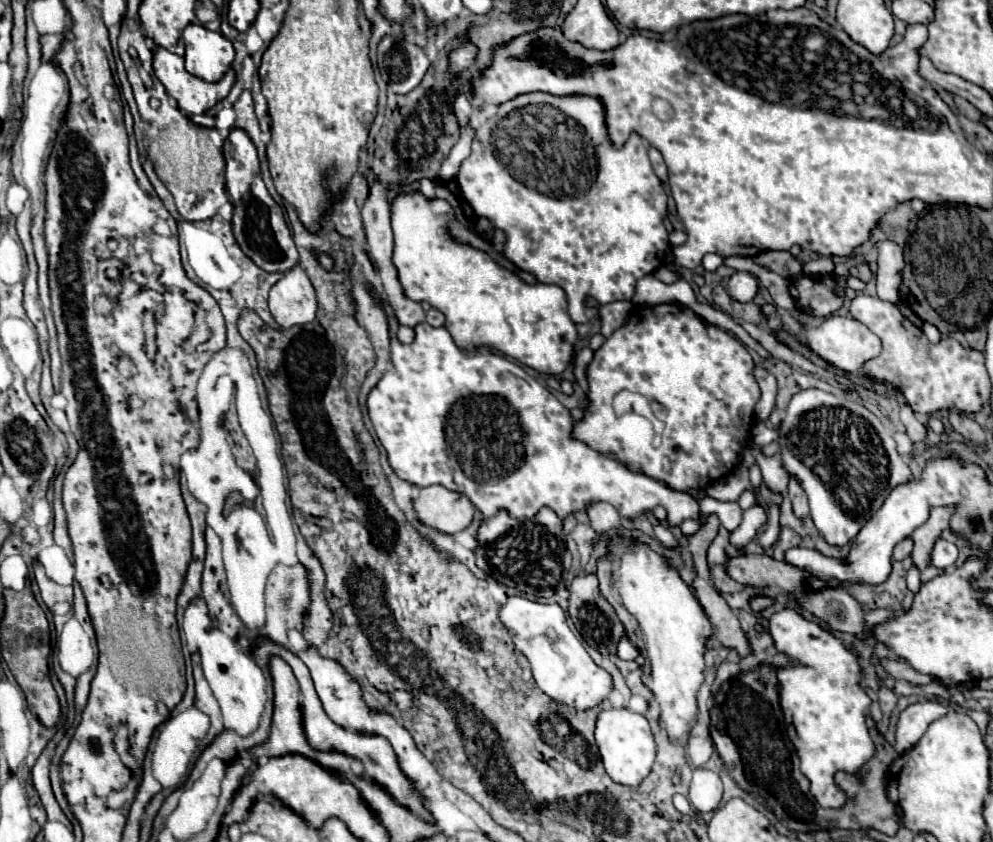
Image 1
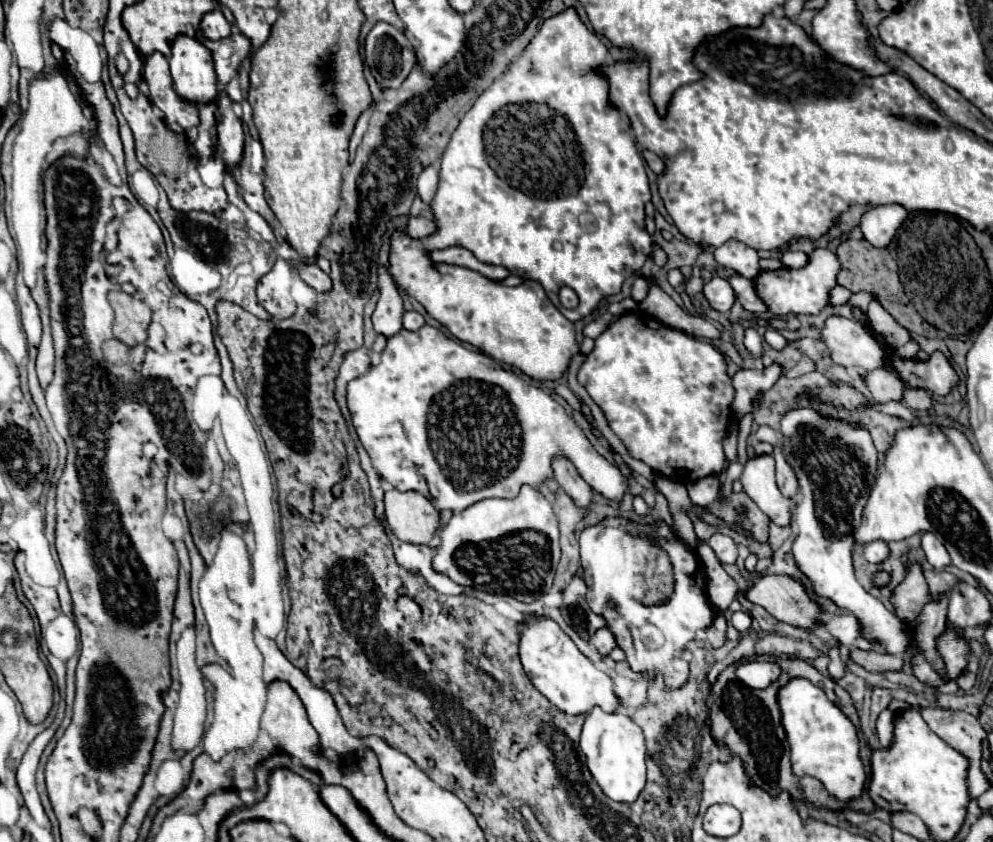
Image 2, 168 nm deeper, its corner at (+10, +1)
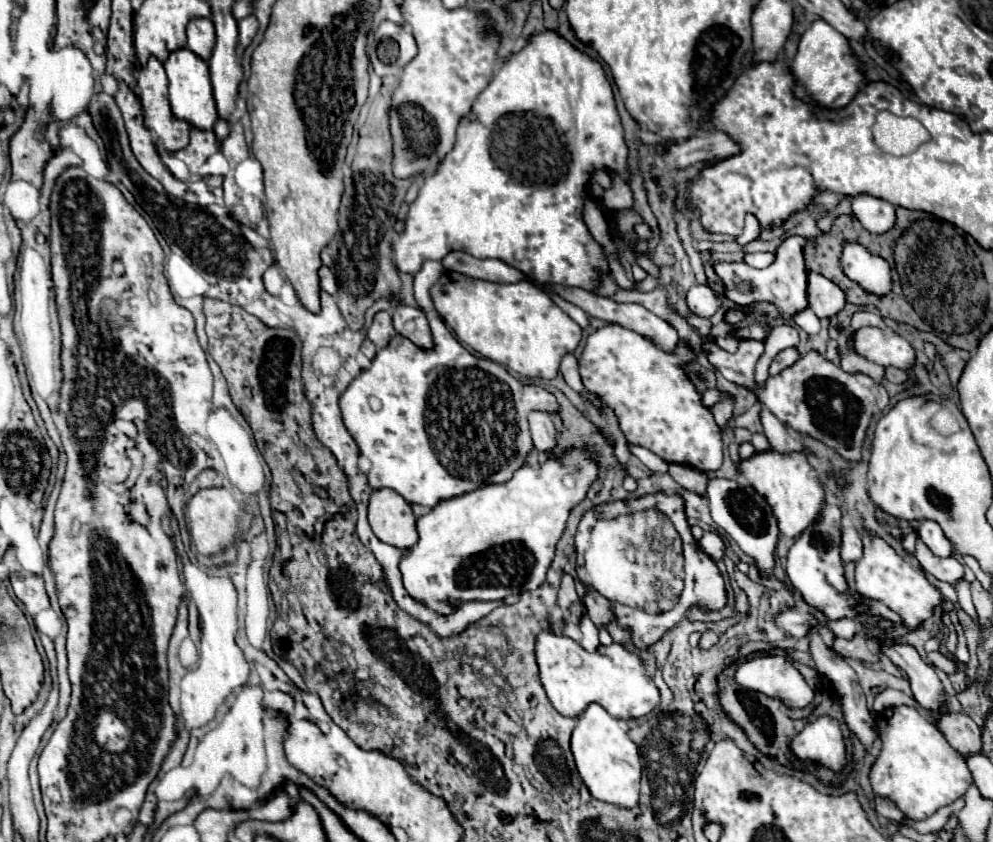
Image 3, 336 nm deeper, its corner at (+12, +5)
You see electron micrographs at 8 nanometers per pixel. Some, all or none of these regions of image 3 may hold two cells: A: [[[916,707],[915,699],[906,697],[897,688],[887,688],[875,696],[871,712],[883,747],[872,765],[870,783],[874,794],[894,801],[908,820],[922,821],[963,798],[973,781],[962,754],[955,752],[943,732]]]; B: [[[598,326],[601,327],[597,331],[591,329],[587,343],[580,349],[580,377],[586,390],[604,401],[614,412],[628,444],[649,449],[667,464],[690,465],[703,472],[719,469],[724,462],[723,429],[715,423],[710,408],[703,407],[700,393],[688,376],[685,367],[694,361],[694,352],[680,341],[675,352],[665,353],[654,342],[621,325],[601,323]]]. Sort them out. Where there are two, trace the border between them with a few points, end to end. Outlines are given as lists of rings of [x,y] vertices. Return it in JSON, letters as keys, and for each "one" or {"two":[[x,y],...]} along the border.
{"A":{"two":[[915,708],[907,704],[898,704],[887,707],[875,715]]},"B":"one"}

